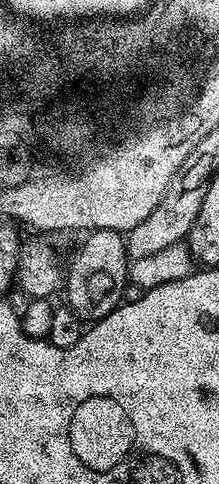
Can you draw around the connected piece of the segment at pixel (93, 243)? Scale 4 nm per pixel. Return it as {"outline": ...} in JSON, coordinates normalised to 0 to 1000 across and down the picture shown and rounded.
{"outline":[[[434,473],[388,483],[393,500],[320,539],[320,556],[292,564],[292,605],[320,638],[393,667],[475,659],[543,630],[562,628],[584,587],[584,533],[575,492],[530,477]]]}

